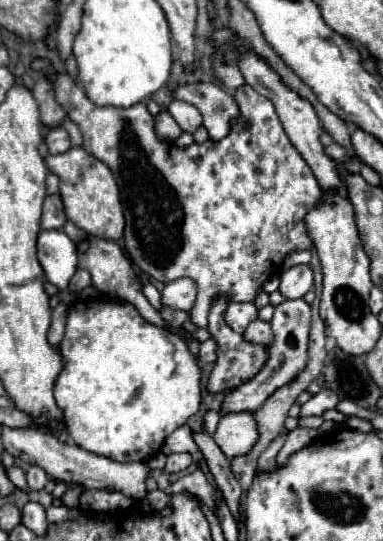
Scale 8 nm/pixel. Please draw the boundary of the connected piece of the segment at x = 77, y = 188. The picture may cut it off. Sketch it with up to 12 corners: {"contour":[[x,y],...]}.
{"contour":[[47,155],[69,221],[115,241],[125,219],[105,163]]}

